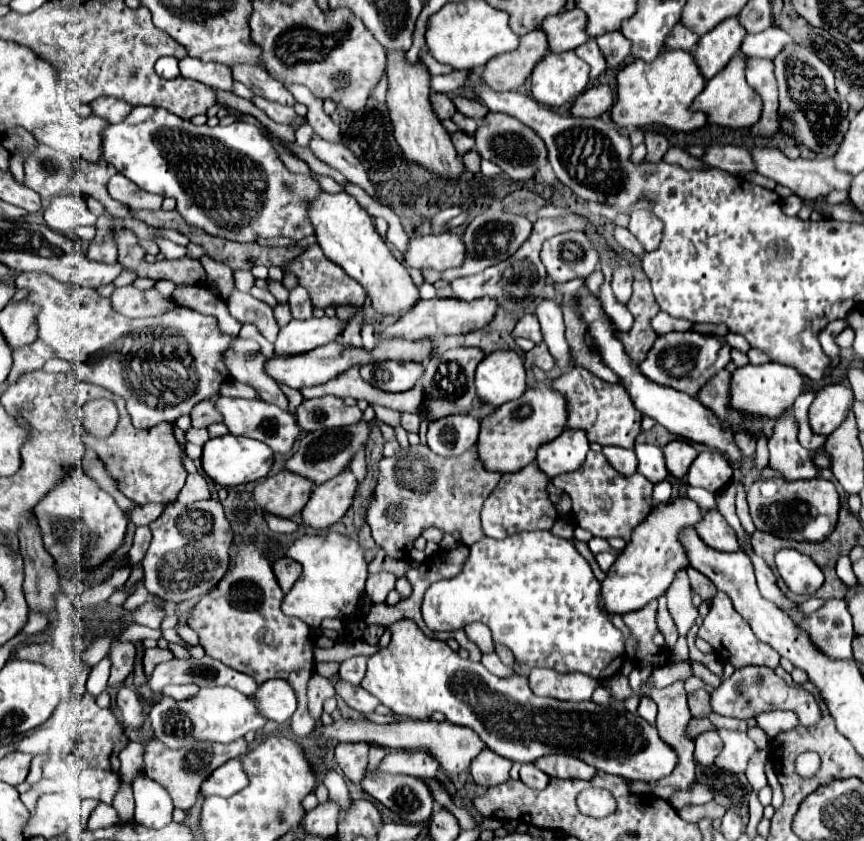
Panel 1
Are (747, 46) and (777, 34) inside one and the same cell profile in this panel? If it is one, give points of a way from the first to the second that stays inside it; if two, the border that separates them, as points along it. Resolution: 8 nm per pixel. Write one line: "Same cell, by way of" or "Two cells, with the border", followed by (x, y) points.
Same cell, by way of (762, 40)

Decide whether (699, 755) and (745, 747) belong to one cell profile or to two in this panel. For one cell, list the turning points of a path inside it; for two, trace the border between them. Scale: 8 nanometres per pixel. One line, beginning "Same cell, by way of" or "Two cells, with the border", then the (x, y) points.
Two cells, with the border (714, 765), (716, 757), (720, 754), (720, 751), (722, 751), (723, 747), (723, 741), (717, 729)

